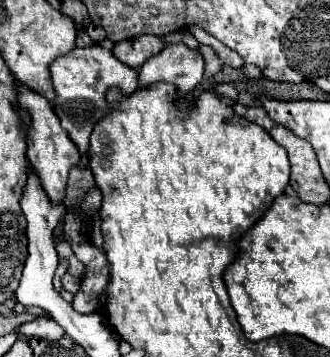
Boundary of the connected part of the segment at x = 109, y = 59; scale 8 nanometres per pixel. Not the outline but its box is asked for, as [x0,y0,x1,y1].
[51,45,137,157]

